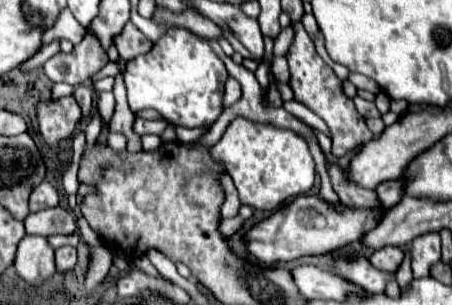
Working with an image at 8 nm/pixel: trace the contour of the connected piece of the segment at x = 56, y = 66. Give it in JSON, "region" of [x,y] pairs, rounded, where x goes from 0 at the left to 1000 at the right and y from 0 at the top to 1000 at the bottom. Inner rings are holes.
{"region":[[[192,108],[184,134],[162,154],[157,174],[131,167],[95,213],[95,226],[117,272],[139,266],[170,285],[179,275],[201,275],[201,252],[237,207],[237,174],[223,167],[219,134],[201,108]]]}

